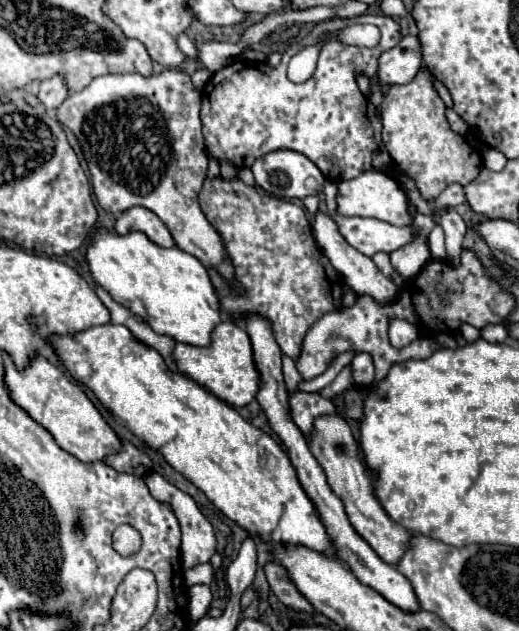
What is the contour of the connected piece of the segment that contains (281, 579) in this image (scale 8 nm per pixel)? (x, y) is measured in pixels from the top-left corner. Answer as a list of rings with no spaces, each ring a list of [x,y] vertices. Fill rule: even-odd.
[[[269,562],[265,564],[265,574],[269,580],[271,590],[275,592],[275,596],[291,610],[295,612],[309,612],[313,614],[313,606],[299,594],[299,590],[293,586],[293,582],[287,576],[287,570],[283,566],[279,566],[277,562]]]

